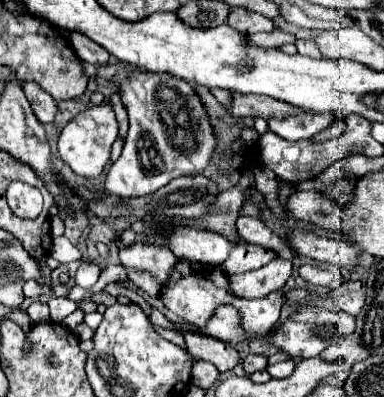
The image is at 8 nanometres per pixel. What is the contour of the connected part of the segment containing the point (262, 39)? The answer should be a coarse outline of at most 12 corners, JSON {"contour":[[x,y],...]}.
{"contour":[[272,29],[248,37],[260,47],[296,43],[296,35]]}

